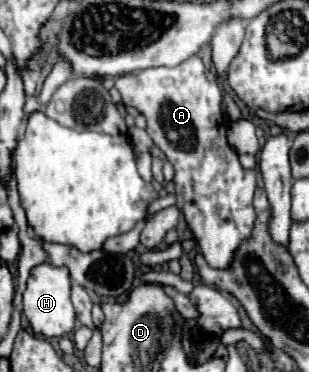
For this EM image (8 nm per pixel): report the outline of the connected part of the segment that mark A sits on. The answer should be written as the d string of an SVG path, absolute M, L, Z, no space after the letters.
M198 55L176 67L152 67L116 79L122 101L136 107L148 121L148 135L174 165L176 205L188 221L206 263L216 269L230 265L238 245L252 233L256 219L252 197L256 173L242 169L238 153L226 141L226 115L222 111L222 89L206 79Z

